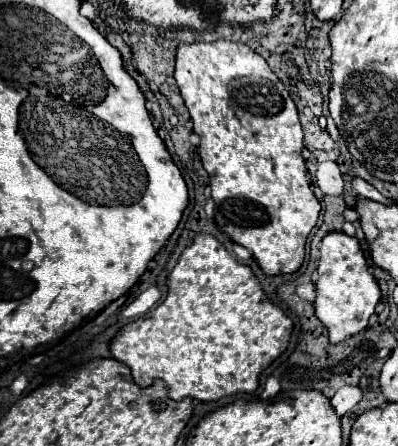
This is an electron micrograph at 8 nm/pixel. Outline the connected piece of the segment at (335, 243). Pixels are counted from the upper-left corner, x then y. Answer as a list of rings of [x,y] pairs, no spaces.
[[[330,232],[320,242],[320,262],[316,280],[314,314],[326,326],[330,344],[338,344],[348,336],[358,334],[368,326],[368,318],[374,314],[374,306],[380,300],[380,288],[368,270],[364,252],[358,238],[344,232]]]

